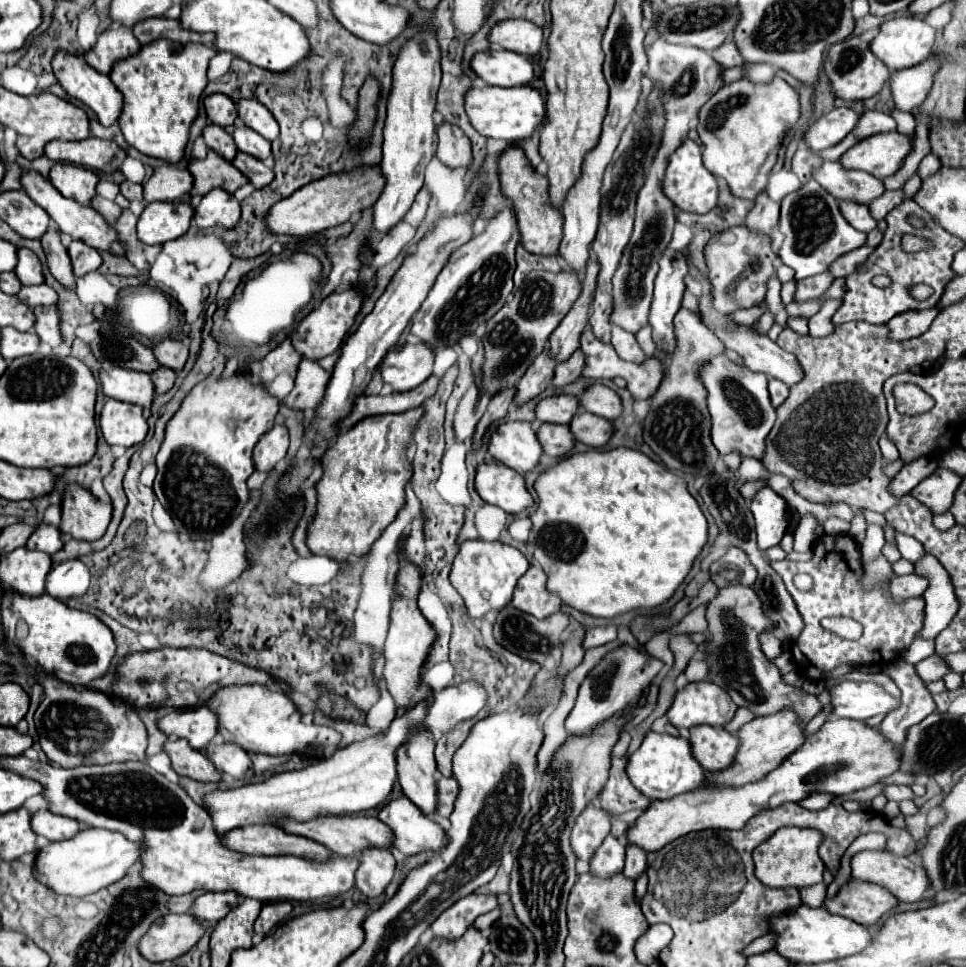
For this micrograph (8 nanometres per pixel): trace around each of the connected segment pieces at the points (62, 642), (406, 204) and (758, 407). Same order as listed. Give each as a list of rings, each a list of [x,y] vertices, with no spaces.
[[[5,593],[1,605],[1,625],[13,647],[33,659],[45,673],[71,685],[85,685],[105,675],[115,655],[115,641],[107,625],[87,611],[71,609],[63,601],[47,595],[21,597],[17,593]]]
[[[421,29],[401,47],[393,65],[393,85],[387,99],[387,119],[383,127],[381,169],[387,179],[381,199],[375,203],[375,229],[387,233],[409,211],[417,191],[423,187],[427,163],[433,159],[435,137],[435,95],[441,81],[441,49],[431,29]]]
[[[717,355],[701,369],[701,381],[709,393],[709,413],[713,419],[711,437],[720,458],[737,451],[742,457],[761,460],[766,449],[765,439],[777,419],[767,391],[767,377],[735,365],[725,355]]]

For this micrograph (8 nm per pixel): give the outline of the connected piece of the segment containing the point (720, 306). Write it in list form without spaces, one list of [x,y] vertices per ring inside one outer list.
[[[729,227],[727,231],[721,231],[709,239],[705,245],[705,263],[709,267],[707,279],[711,283],[713,309],[719,313],[731,313],[763,303],[767,281],[775,273],[775,259],[777,253],[771,249],[771,239],[763,233],[753,233],[747,227]]]

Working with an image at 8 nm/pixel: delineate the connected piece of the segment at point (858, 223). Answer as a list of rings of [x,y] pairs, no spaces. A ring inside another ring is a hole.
[[[839,201],[839,209],[843,213],[843,217],[859,231],[871,231],[877,227],[877,221],[869,215],[869,209],[865,205],[857,205],[857,203],[847,203],[847,201]]]

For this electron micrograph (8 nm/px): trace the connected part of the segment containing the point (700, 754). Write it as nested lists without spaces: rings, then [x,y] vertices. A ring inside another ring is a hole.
[[[691,727],[691,751],[705,771],[727,769],[737,753],[739,739],[723,727]]]

